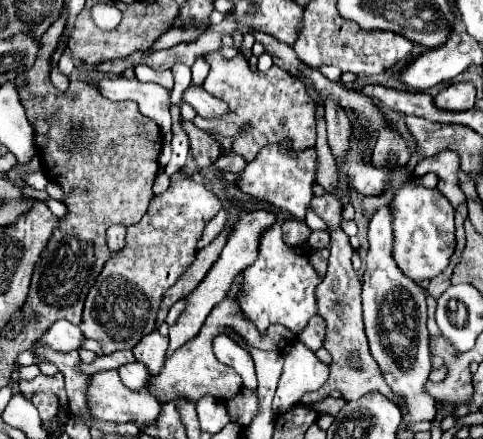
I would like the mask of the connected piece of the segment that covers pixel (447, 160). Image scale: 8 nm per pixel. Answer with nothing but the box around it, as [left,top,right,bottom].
[414,151,466,207]

